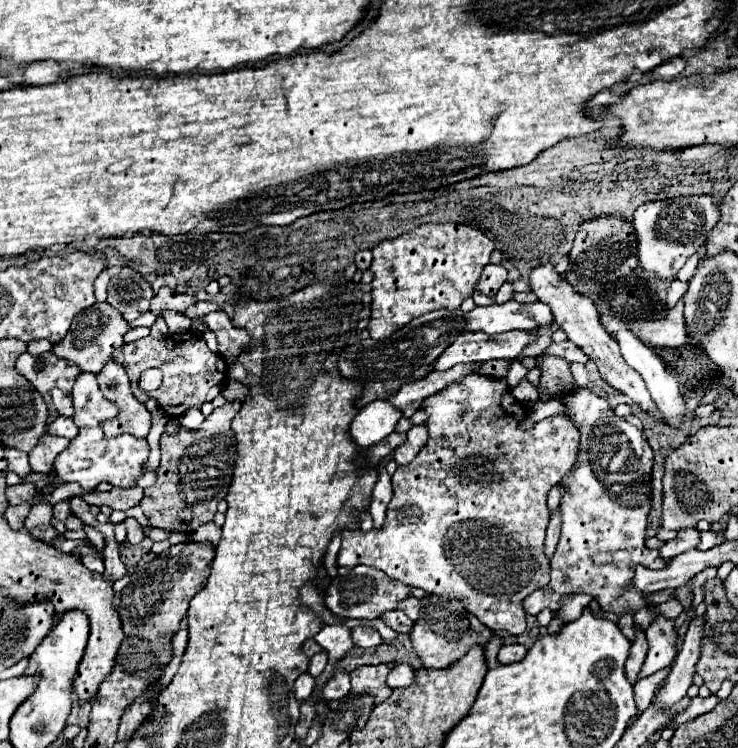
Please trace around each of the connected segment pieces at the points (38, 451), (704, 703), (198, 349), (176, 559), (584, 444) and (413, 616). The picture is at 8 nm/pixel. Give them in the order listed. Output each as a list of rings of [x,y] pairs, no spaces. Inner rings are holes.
[[[48,432],[42,436],[40,444],[30,452],[30,466],[34,472],[40,472],[40,474],[48,474],[52,472],[52,464],[54,464],[54,458],[66,448],[68,440],[64,438],[52,438]]]
[[[712,694],[710,698],[700,698],[700,696],[696,696],[696,698],[690,700],[690,704],[686,706],[686,710],[684,710],[682,714],[678,714],[678,716],[676,716],[668,726],[664,726],[664,728],[678,728],[678,726],[684,724],[684,722],[692,722],[692,720],[696,720],[696,716],[702,716],[702,714],[714,710],[716,704],[718,704],[718,700],[716,700],[714,694]]]
[[[194,330],[168,334],[160,340],[156,340],[152,336],[140,338],[132,344],[124,344],[124,358],[122,358],[122,348],[112,352],[112,360],[116,364],[124,362],[124,370],[128,372],[132,394],[140,402],[148,402],[150,398],[158,400],[160,408],[166,412],[168,418],[180,418],[190,408],[202,408],[204,402],[212,402],[222,392],[222,384],[226,380],[224,358],[220,354],[210,352],[208,346],[206,346],[206,340],[202,336],[196,336]],[[166,346],[170,346],[170,348],[166,348]],[[148,368],[158,368],[164,374],[164,380],[162,380],[160,388],[154,390],[154,392],[144,392],[138,386],[140,374]]]
[[[196,542],[176,544],[162,554],[148,552],[134,568],[130,584],[122,590],[122,630],[130,636],[144,636],[146,640],[154,640],[166,632],[176,632],[186,616],[190,600],[206,586],[212,560],[214,548],[210,544]]]
[[[572,388],[572,392],[560,392],[556,396],[566,406],[566,416],[572,420],[572,424],[580,432],[580,446],[578,446],[578,460],[558,484],[562,484],[562,500],[560,500],[560,512],[562,512],[562,532],[558,548],[550,560],[552,566],[552,580],[548,586],[532,592],[524,598],[522,606],[526,614],[538,616],[542,610],[560,610],[560,600],[564,594],[590,594],[604,612],[612,614],[624,614],[624,612],[638,612],[642,608],[656,608],[656,604],[648,602],[644,592],[634,590],[632,578],[635,574],[635,566],[642,565],[650,570],[666,568],[668,562],[660,558],[658,550],[648,550],[644,546],[644,532],[648,526],[648,514],[652,508],[652,464],[654,454],[646,440],[644,426],[636,416],[620,418],[614,414],[614,410],[608,406],[608,402],[596,394],[592,394],[588,388]]]
[[[408,596],[406,600],[402,600],[398,604],[398,610],[402,610],[410,620],[418,620],[418,614],[420,614],[420,600],[414,598],[414,596]]]

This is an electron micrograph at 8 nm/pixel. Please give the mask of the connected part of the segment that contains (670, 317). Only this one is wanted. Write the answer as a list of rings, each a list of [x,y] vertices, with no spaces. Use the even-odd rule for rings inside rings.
[[[682,300],[676,304],[676,308],[668,310],[668,314],[660,320],[652,320],[652,322],[626,320],[626,324],[650,348],[678,348],[678,346],[688,342],[686,320],[684,320],[684,302]]]

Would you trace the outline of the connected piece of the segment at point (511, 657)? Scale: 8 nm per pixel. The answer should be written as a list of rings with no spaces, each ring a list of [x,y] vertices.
[[[508,644],[502,646],[498,652],[498,662],[500,664],[514,664],[520,662],[526,656],[526,648],[522,644]]]

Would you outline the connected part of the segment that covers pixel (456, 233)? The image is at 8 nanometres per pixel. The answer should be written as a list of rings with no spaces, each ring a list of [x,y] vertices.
[[[424,224],[396,240],[386,240],[380,246],[376,246],[372,250],[374,260],[370,266],[370,270],[374,272],[374,280],[372,280],[374,302],[372,302],[372,316],[368,326],[372,338],[386,340],[402,326],[406,326],[412,318],[428,314],[432,310],[460,308],[460,304],[474,294],[484,266],[490,264],[492,250],[494,250],[494,242],[488,240],[488,236],[482,230],[462,224]]]

